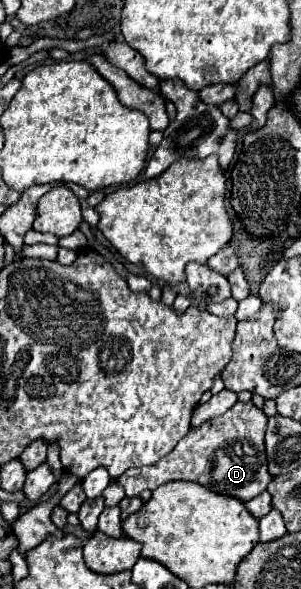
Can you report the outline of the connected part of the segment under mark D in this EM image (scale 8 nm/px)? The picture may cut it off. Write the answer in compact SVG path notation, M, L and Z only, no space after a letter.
M235 403L225 415L209 419L199 429L191 429L167 457L157 461L157 465L129 469L117 483L125 487L127 497L135 497L145 489L153 491L169 481L193 481L219 495L229 495L247 503L261 495L273 479L267 471L263 445L265 427L267 415L261 409L253 403Z

